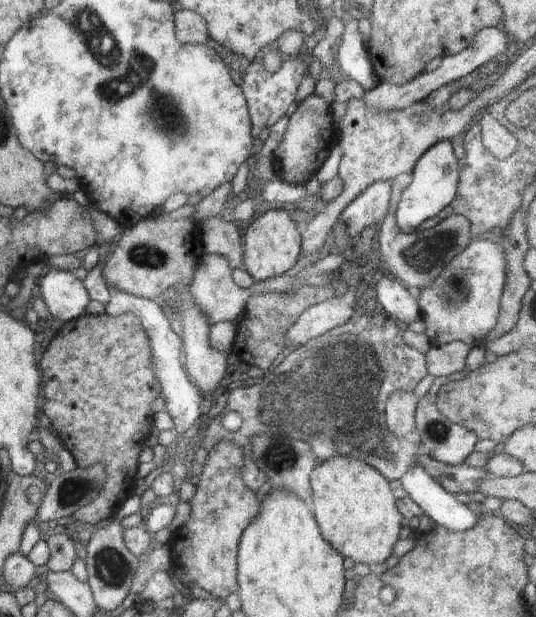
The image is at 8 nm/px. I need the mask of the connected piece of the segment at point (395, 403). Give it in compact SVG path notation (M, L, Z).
M400 390L392 394L385 405L385 421L387 430L398 439L405 438L415 428L415 411L418 397L413 390Z

